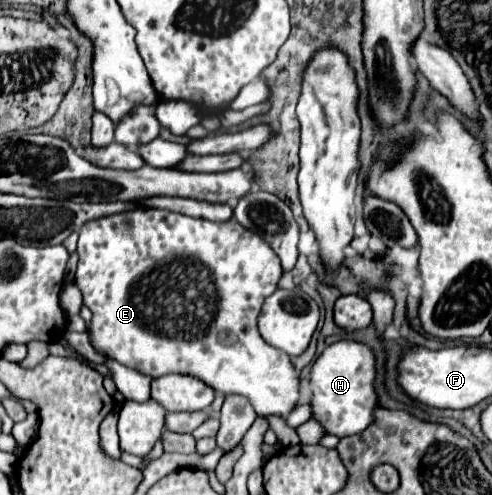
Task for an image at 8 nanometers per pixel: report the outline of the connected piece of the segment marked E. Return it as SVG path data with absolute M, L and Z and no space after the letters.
M131 210L131 212L121 212L113 216L103 216L97 220L89 220L81 226L79 230L79 242L77 242L77 254L79 254L79 268L75 276L75 284L79 286L83 294L85 306L93 312L91 320L91 344L95 346L97 352L105 352L117 362L121 362L127 368L133 368L149 378L161 378L165 374L187 374L187 376L197 376L199 380L205 380L205 384L211 384L215 392L221 394L241 394L247 396L251 406L259 416L267 414L277 414L277 416L287 416L295 402L299 400L299 374L291 366L289 356L285 352L269 346L261 334L257 332L257 316L261 310L261 304L267 296L271 296L277 288L277 282L281 278L281 264L275 252L269 248L265 240L261 240L253 230L243 228L237 224L235 218L227 222L209 222L209 220L199 220L199 218L189 218L183 214L167 212L167 210Z

